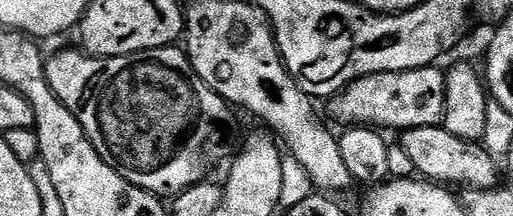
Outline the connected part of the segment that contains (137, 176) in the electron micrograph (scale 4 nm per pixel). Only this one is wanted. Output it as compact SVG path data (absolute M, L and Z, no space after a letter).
M181 47L157 48L127 56L88 56L81 50L58 52L47 59L46 77L56 98L78 115L84 134L96 146L100 158L132 182L132 186L140 186L159 198L173 198L184 189L203 183L209 177L206 175L210 167L225 158L234 140L231 105L194 72L190 57Z

